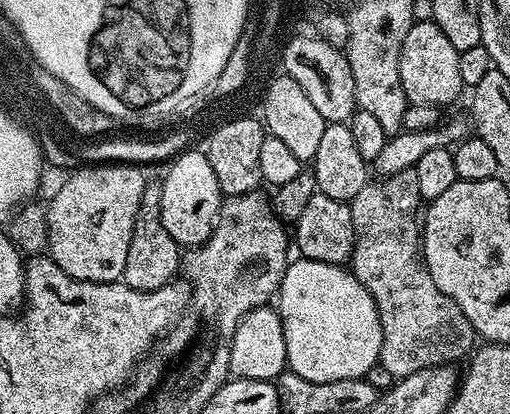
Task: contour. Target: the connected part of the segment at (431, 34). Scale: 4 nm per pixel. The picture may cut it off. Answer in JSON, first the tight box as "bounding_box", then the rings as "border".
{"bounding_box":[400,20,464,107],"border":[[[434,20],[415,21],[408,35],[404,35],[404,47],[400,47],[400,83],[407,102],[435,107],[452,104],[464,92],[458,54]]]}

